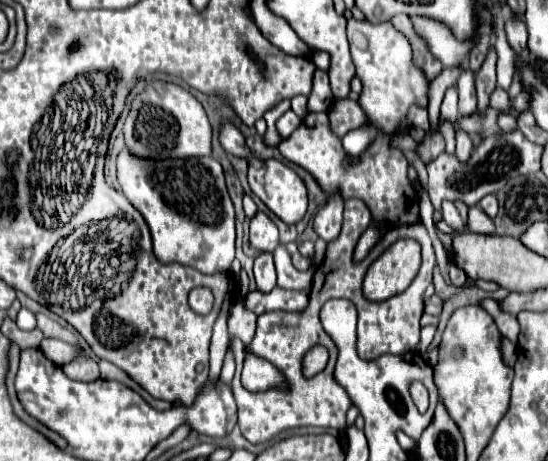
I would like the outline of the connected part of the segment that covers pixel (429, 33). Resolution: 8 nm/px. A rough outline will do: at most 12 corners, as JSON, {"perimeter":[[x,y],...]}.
{"perimeter":[[413,16],[415,30],[427,40],[443,66],[461,66],[471,40],[457,42],[435,20]]}

